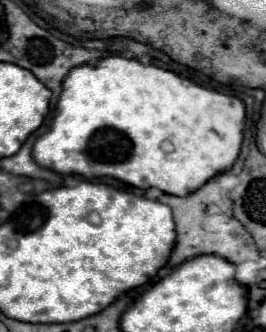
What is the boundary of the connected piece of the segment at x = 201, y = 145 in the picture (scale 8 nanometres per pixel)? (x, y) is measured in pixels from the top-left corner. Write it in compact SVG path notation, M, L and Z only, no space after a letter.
M111 55L111 57L101 59L95 65L77 65L67 73L67 77L63 79L63 91L61 91L61 97L59 97L59 103L57 103L57 115L51 123L51 129L35 141L33 159L35 159L37 165L41 165L45 169L51 169L55 173L61 173L61 175L83 175L83 177L89 177L89 179L93 179L93 177L113 177L113 179L125 181L125 183L129 183L133 187L139 187L139 189L157 187L157 189L161 189L163 193L169 193L169 195L189 195L189 193L197 191L201 185L205 185L217 173L227 171L229 167L233 167L233 163L239 155L239 149L241 149L241 141L243 141L243 121L245 121L245 105L243 105L241 99L223 95L223 93L213 91L213 89L205 89L205 87L193 83L191 79L179 77L173 71L167 71L167 69L161 69L161 67L155 67L155 65L143 65L137 59L125 59L125 57L119 57L119 55Z

